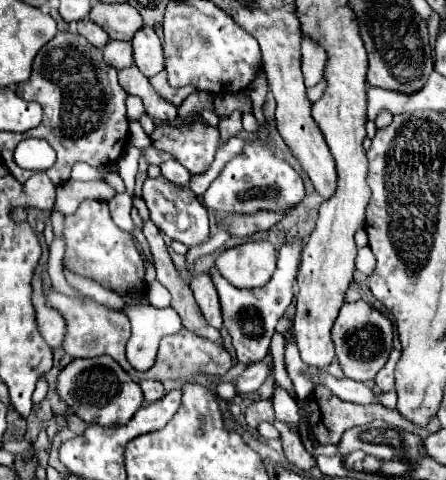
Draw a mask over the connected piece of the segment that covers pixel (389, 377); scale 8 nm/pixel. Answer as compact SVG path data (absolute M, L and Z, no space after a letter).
M392 349L390 357L388 357L388 363L380 369L380 373L374 379L374 383L380 387L382 393L388 393L388 391L394 389L394 367L396 367L398 359L400 359L400 351Z

